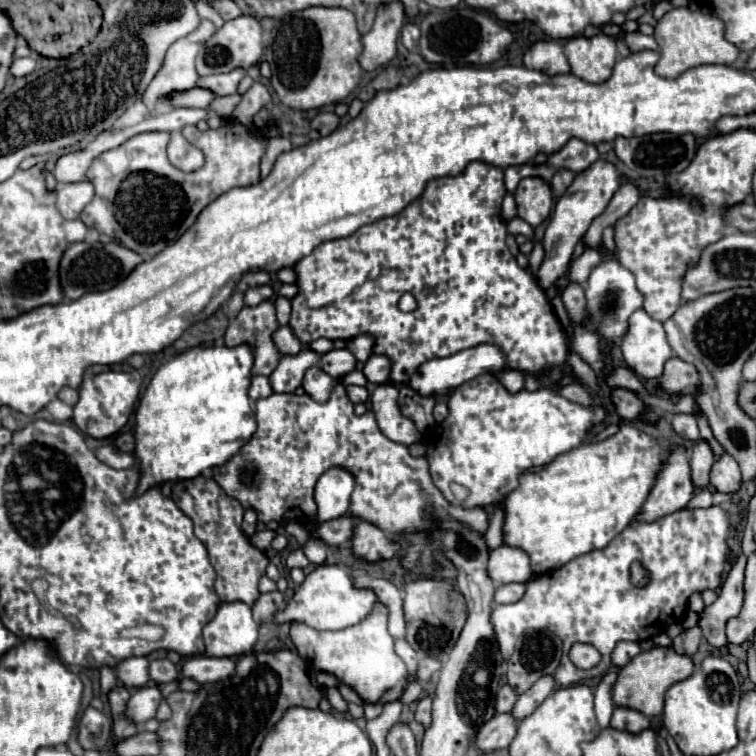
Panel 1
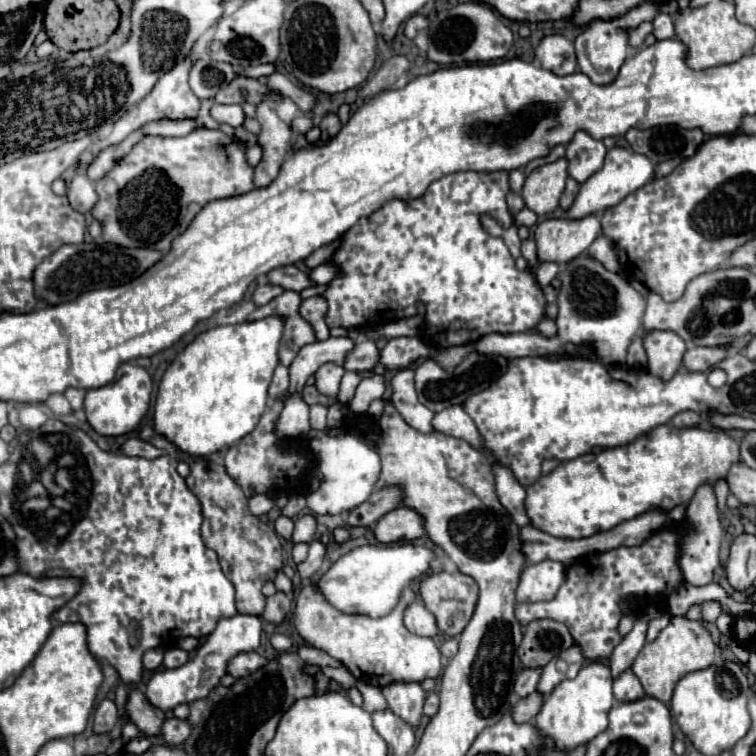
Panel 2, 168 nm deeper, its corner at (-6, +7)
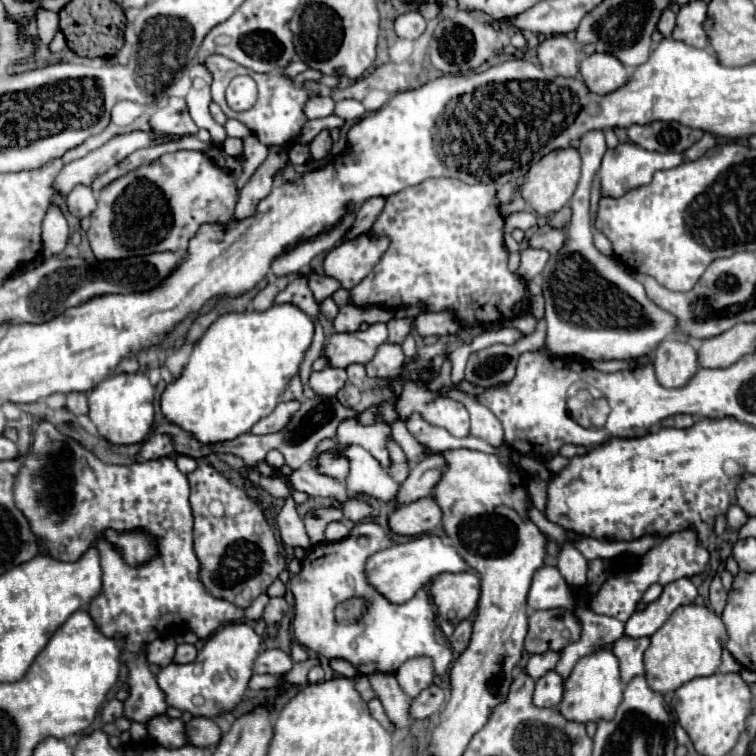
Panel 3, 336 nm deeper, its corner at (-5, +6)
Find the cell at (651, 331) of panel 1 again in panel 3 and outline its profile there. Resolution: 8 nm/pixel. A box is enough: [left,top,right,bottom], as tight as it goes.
[653,340,697,388]

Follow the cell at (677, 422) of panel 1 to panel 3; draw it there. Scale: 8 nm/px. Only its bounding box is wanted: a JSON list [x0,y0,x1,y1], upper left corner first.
[661,414,695,428]

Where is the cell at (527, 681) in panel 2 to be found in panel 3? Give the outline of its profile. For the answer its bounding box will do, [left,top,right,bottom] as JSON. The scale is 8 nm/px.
[527,652,557,680]

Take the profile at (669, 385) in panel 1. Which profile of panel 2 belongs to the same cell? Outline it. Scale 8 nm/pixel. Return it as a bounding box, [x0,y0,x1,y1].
[684,347,728,371]

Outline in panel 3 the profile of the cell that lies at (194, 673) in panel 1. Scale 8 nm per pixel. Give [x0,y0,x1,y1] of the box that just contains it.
[253,648,293,674]

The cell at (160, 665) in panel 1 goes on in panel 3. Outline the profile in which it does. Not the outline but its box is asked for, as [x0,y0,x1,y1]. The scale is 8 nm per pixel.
[173,644,197,664]

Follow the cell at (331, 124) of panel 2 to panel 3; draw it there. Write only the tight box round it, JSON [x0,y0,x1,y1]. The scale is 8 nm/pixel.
[309,130,331,160]

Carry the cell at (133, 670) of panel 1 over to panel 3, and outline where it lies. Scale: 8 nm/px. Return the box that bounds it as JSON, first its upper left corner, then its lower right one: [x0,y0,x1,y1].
[147,638,175,666]

